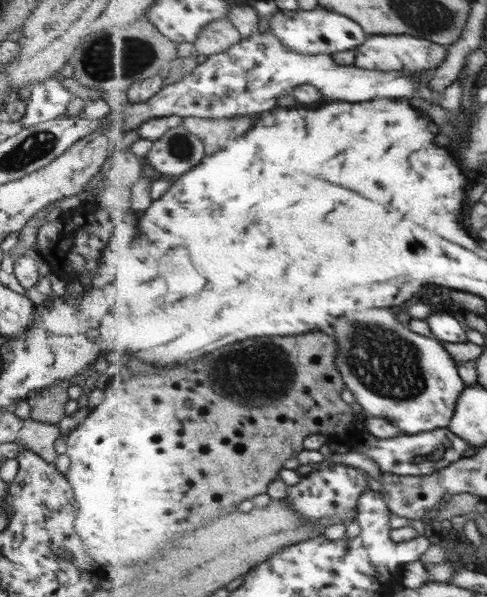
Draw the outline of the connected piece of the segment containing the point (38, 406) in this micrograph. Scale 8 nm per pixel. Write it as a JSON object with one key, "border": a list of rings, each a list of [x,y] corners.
{"border":[[[59,381],[47,388],[38,390],[35,394],[26,396],[29,405],[29,418],[37,422],[47,422],[57,425],[64,414],[64,404],[69,400],[66,388],[67,381]]]}

